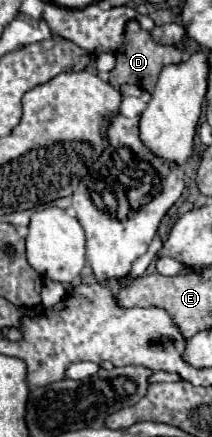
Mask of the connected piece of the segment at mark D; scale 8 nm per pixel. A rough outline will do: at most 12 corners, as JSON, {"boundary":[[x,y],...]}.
{"boundary":[[129,20],[110,83],[153,92],[159,72],[181,62]]}

